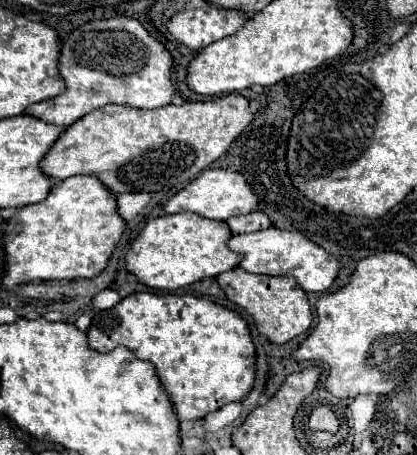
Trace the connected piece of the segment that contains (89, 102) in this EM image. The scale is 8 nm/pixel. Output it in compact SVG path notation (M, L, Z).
M115 16L109 20L93 20L79 28L75 28L63 42L59 52L59 74L65 80L65 92L37 102L31 108L27 108L27 116L37 116L43 122L57 124L57 126L71 126L85 114L103 108L107 104L123 104L131 108L161 108L171 102L171 96L175 94L171 72L173 72L173 60L171 54L165 50L163 44L159 44L135 18L127 16Z

